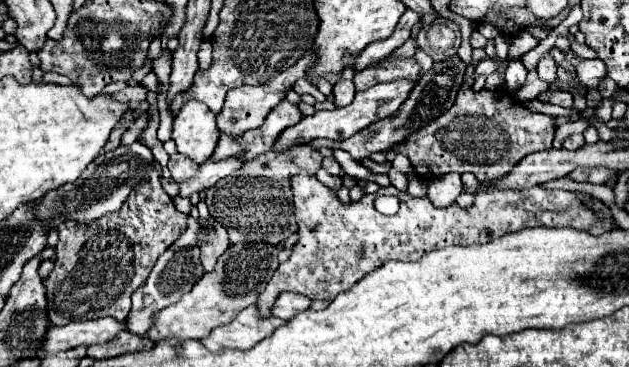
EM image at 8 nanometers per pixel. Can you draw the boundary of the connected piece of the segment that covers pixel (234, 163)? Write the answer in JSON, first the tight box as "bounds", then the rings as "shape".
{"bounds":[181,157,243,197],"shape":[[[229,157],[229,159],[221,159],[221,161],[205,161],[199,165],[199,171],[181,183],[181,197],[189,197],[191,193],[199,193],[203,189],[213,187],[219,179],[231,175],[233,171],[237,171],[243,165],[243,157]]]}

